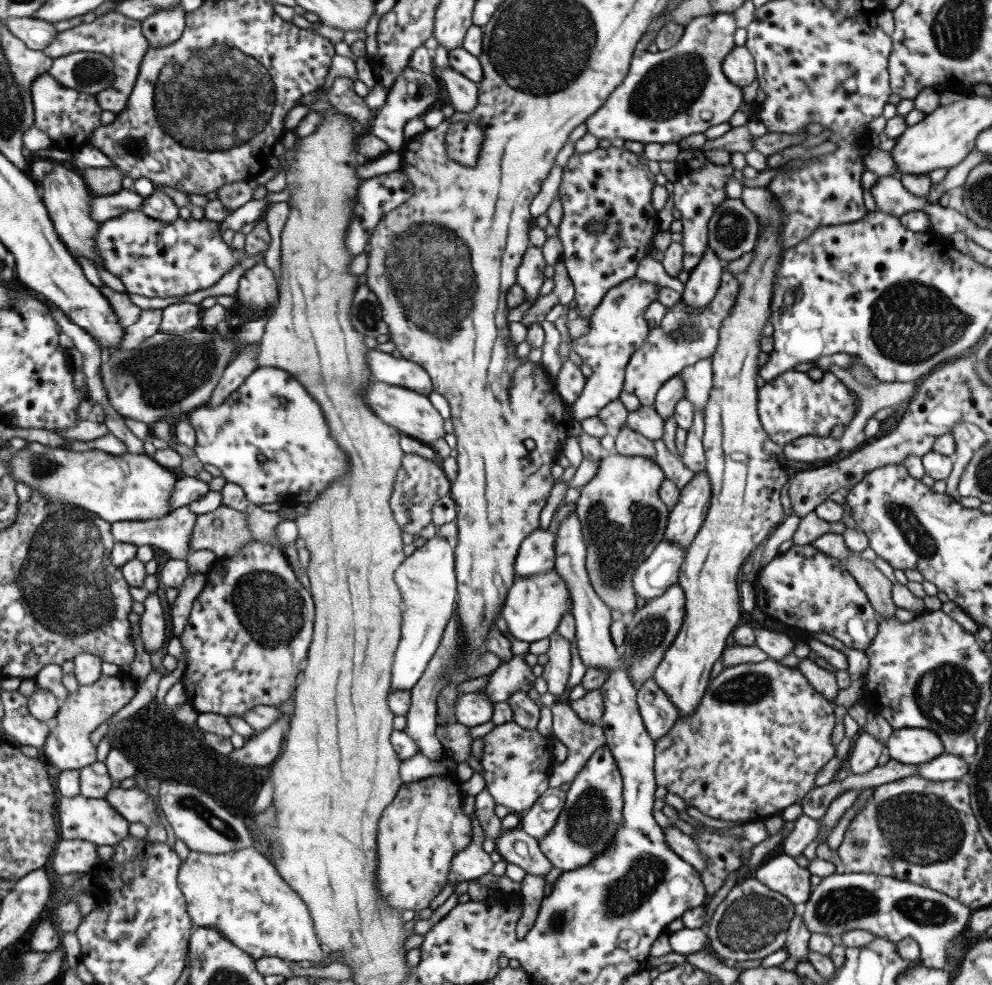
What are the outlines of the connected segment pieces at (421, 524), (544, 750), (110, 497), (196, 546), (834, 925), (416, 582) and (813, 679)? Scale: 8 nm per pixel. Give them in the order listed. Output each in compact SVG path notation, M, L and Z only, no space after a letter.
M406 453L398 469L390 506L403 532L419 534L432 520L432 507L440 497L449 494L451 481L446 477L439 460L429 460L414 453Z
M513 720L510 722L506 722L504 724L496 725L492 731L489 731L488 734L483 735L484 738L484 749L482 752L482 756L479 759L480 764L482 765L482 773L478 771L484 778L485 788L488 789L488 792L493 796L495 800L495 804L502 804L502 806L506 806L510 810L510 812L514 812L515 814L520 814L523 810L528 810L531 806L535 805L535 802L549 789L548 779L550 775L553 773L553 765L555 761L555 756L552 752L551 747L551 738L543 737L538 733L536 729L528 730L526 728L522 728L519 724L516 724Z
M31 442L26 449L14 453L9 460L9 467L15 482L21 480L29 484L33 492L40 491L45 496L45 501L81 506L109 523L122 520L154 520L166 516L173 509L169 498L175 489L176 476L146 454L127 452L123 455L112 455L98 449L78 452L65 449L64 446L52 448L40 442Z
M220 505L216 510L200 514L191 534L191 552L211 550L216 556L234 556L253 540L245 512Z
M842 869L822 878L804 904L801 919L809 931L835 939L849 930L868 930L877 937L898 943L913 938L919 944L920 963L931 969L943 969L949 944L966 931L971 908L926 886L891 876L845 872Z
M436 534L417 548L395 570L402 604L401 640L392 666L391 690L408 692L420 681L442 641L442 632L455 610L457 578L455 556L450 543Z
M813 656L800 660L797 669L803 673L808 683L830 702L837 698L840 689L832 669L828 669Z

